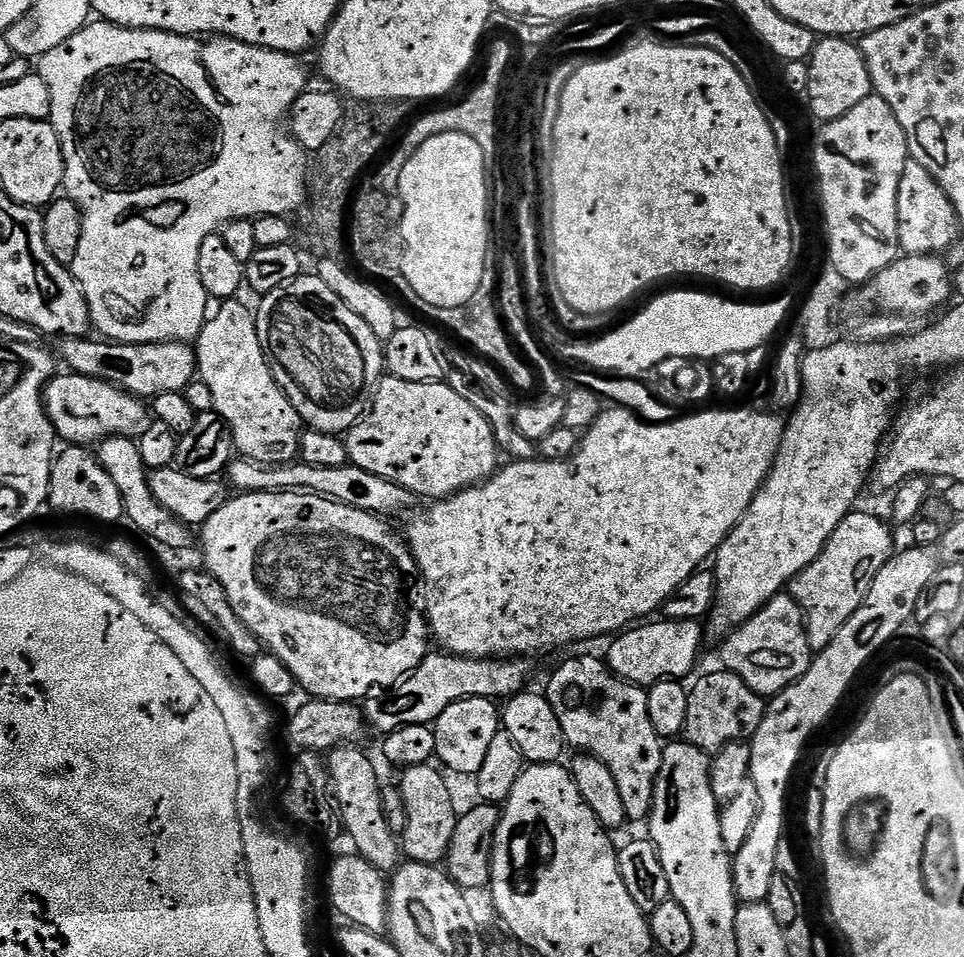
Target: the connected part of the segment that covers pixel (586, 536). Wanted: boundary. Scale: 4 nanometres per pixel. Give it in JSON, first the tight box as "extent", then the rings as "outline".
{"extent":[406,406,785,660],"outline":[[[612,406],[609,409],[609,412],[608,409],[601,411],[592,427],[583,433],[580,447],[569,460],[512,460],[505,468],[503,465],[496,471],[490,480],[435,501],[428,513],[420,512],[409,522],[406,543],[420,567],[428,626],[435,643],[437,640],[445,653],[471,656],[473,660],[532,658],[535,652],[548,652],[563,644],[576,644],[579,640],[592,640],[595,636],[611,637],[659,613],[664,603],[695,572],[705,567],[704,560],[711,561],[715,557],[724,539],[746,514],[750,502],[754,502],[758,490],[764,485],[764,479],[770,474],[780,448],[780,439],[784,437],[785,421],[769,420],[766,414],[731,412],[718,418],[684,420],[684,425],[677,423],[675,426],[644,429],[639,428],[636,420],[631,420],[622,408]]]}

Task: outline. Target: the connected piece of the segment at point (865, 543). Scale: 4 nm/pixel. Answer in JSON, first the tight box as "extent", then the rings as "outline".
{"extent":[787,510,894,654],"outline":[[[853,510],[846,518],[842,518],[838,530],[834,530],[834,534],[830,534],[822,554],[818,554],[818,558],[814,558],[814,562],[810,562],[810,566],[806,566],[806,570],[802,570],[788,583],[787,591],[796,599],[796,604],[804,612],[806,634],[812,651],[816,654],[826,650],[826,646],[830,646],[830,642],[834,642],[838,630],[842,630],[842,626],[846,626],[846,622],[850,622],[850,618],[858,610],[858,606],[862,606],[872,585],[872,579],[894,555],[891,530],[878,517],[860,511]]]}

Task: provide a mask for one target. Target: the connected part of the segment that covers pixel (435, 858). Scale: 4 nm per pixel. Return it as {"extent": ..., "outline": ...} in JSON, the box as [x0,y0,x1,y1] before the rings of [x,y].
{"extent":[398,764,458,865],"outline":[[[423,764],[417,768],[403,769],[401,776],[404,777],[398,780],[406,806],[406,830],[402,837],[402,848],[407,859],[417,864],[439,865],[447,857],[448,847],[454,838],[458,809],[456,810],[452,792],[444,781],[445,773],[440,772],[435,772],[428,764]]]}

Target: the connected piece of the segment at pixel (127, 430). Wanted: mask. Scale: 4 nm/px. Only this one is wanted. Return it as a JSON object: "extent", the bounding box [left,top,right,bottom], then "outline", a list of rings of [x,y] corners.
{"extent":[44,374,146,446],"outline":[[[57,374],[44,390],[44,410],[61,441],[72,446],[88,446],[109,436],[135,437],[145,427],[146,404],[139,396],[131,396],[121,388],[89,376]]]}

